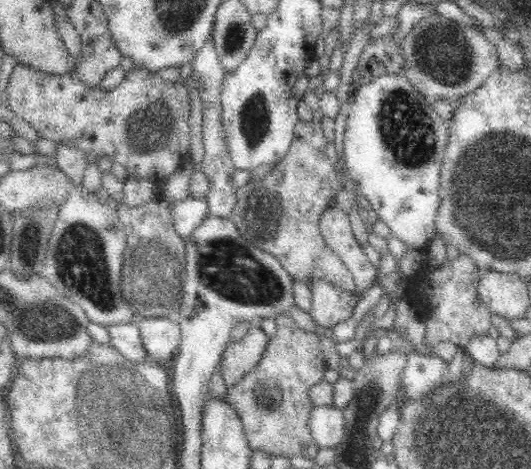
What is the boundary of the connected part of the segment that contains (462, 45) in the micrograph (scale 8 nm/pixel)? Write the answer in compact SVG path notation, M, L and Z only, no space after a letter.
M448 18L421 19L407 34L401 46L405 59L405 76L428 102L449 100L457 106L465 96L485 84L498 66L498 53L484 34Z

